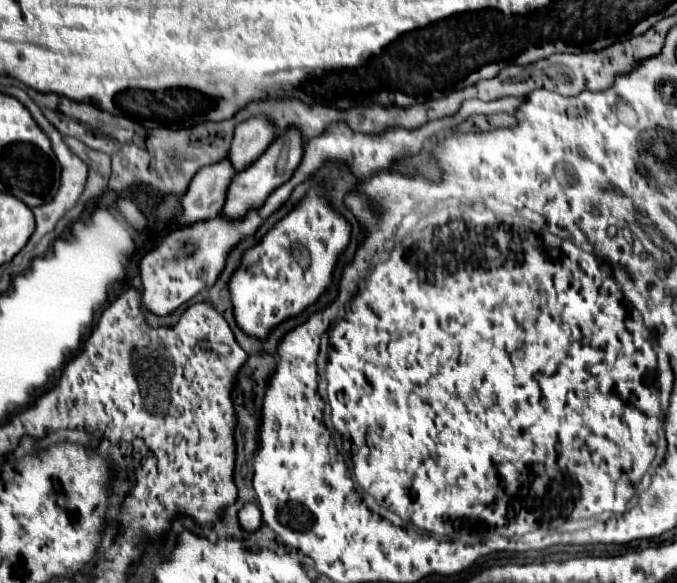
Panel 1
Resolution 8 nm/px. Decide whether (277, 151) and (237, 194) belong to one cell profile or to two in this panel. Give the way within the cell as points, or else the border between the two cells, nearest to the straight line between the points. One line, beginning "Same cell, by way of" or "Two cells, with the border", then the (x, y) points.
Same cell, by way of (244, 194)

